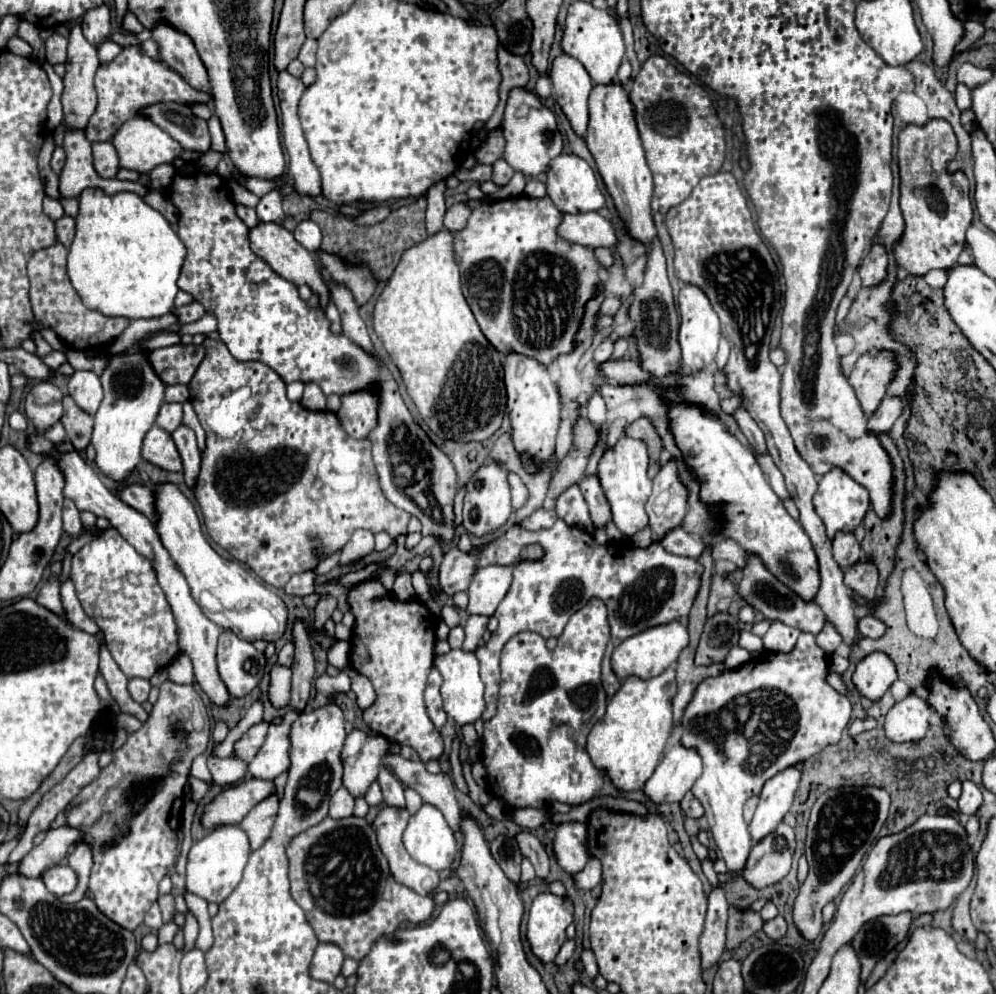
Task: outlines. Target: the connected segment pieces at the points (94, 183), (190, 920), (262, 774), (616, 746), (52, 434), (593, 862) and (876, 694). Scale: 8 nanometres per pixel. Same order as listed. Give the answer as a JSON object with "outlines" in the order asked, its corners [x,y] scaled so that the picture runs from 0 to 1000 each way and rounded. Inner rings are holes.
{"outlines":[[[[67,132],[65,142],[63,142],[63,150],[67,154],[65,168],[59,176],[59,194],[63,200],[79,198],[81,192],[87,188],[101,190],[107,196],[132,192],[132,194],[138,194],[144,198],[148,194],[148,190],[142,184],[119,182],[119,180],[111,182],[111,180],[99,178],[97,172],[93,170],[91,144],[83,132]]],[[[188,919],[186,923],[188,923],[188,929],[184,933],[184,943],[186,943],[184,955],[188,959],[188,957],[192,957],[196,953],[196,945],[198,945],[198,939],[200,939],[200,931],[198,931],[198,925],[192,919]]],[[[286,715],[280,729],[270,729],[268,743],[260,754],[258,762],[250,768],[250,778],[260,784],[276,784],[284,776],[290,774],[290,733],[292,727],[298,723],[296,715]]],[[[676,671],[654,683],[642,683],[638,679],[630,681],[623,693],[611,705],[607,719],[595,729],[589,741],[589,758],[599,772],[609,776],[611,784],[623,796],[644,794],[656,780],[676,733],[674,705],[678,695],[680,687]]],[[[55,426],[51,432],[47,432],[47,434],[45,434],[45,440],[47,440],[49,444],[53,444],[53,446],[63,446],[63,444],[67,444],[67,438],[65,438],[65,432],[63,432],[61,426]]],[[[591,864],[589,872],[585,872],[585,876],[581,876],[581,880],[575,880],[577,892],[579,894],[595,894],[601,886],[603,886],[603,868],[601,864]]],[[[889,657],[870,659],[860,667],[856,677],[858,693],[874,705],[885,703],[899,683],[901,683],[901,673]]]]}

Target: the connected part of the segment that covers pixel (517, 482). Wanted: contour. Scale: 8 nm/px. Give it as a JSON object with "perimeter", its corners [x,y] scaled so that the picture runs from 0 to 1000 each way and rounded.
{"perimeter":[[[511,476],[511,478],[509,478],[509,484],[511,484],[511,490],[513,490],[515,510],[517,510],[517,512],[523,512],[523,510],[527,508],[527,504],[531,502],[531,494],[529,494],[527,486],[525,486],[517,476]]]}

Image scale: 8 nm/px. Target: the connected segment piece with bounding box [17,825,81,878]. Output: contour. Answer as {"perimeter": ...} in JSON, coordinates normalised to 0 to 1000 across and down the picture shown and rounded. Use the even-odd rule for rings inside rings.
{"perimeter":[[[65,830],[49,836],[47,842],[43,844],[43,848],[33,852],[25,860],[25,864],[21,864],[17,878],[29,883],[41,882],[41,878],[47,872],[57,870],[67,860],[71,850],[75,850],[75,846],[79,842],[81,842],[79,834],[71,834],[71,832],[65,832]]]}

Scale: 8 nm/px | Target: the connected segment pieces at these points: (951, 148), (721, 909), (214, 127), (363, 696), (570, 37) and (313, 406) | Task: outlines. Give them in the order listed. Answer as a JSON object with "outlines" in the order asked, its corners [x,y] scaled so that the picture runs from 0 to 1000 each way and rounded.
{"outlines":[[[[933,120],[929,126],[909,126],[903,134],[903,176],[905,176],[905,214],[909,220],[907,236],[899,242],[897,255],[903,269],[913,277],[929,277],[935,271],[955,271],[961,267],[961,259],[969,246],[969,232],[977,222],[977,208],[973,202],[973,182],[961,172],[953,174],[953,162],[961,154],[961,140],[955,126],[949,120]]],[[[718,894],[712,898],[712,912],[708,923],[706,941],[702,945],[702,957],[704,957],[704,973],[712,975],[716,973],[724,959],[728,957],[728,935],[730,935],[730,906],[728,896]]],[[[214,116],[212,120],[210,120],[210,132],[212,132],[212,140],[214,140],[214,152],[222,152],[222,154],[226,154],[226,138],[224,138],[224,130],[222,130],[222,124],[220,124],[220,120]]],[[[348,669],[344,675],[346,675],[346,677],[350,679],[350,683],[352,683],[352,693],[354,693],[356,699],[358,699],[358,709],[360,709],[362,713],[372,711],[372,709],[377,707],[377,695],[374,695],[372,685],[370,685],[366,679],[358,677],[352,669]]],[[[577,1],[571,5],[569,13],[569,25],[565,33],[565,53],[579,59],[593,79],[601,86],[615,84],[615,77],[619,75],[619,69],[628,55],[628,43],[623,37],[623,29],[617,17],[613,17],[609,11],[595,7],[587,1]]],[[[308,385],[306,395],[302,399],[302,407],[312,413],[324,413],[326,411],[326,397],[324,397],[322,389],[316,385]]]]}

